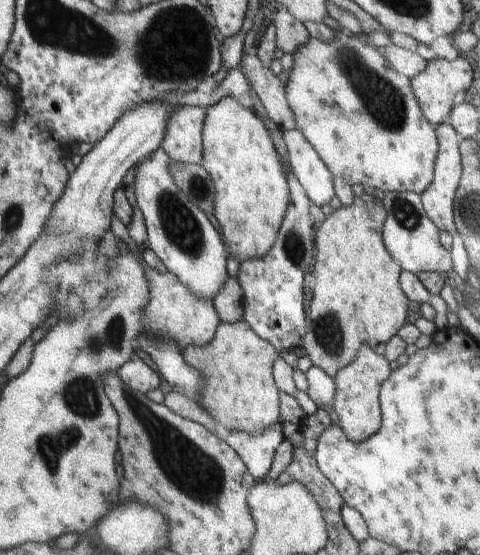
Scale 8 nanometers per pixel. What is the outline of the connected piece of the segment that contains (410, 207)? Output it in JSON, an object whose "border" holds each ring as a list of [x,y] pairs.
{"border":[[[386,192],[386,194],[380,194],[380,200],[386,210],[386,220],[382,226],[382,244],[384,244],[386,252],[390,254],[390,258],[394,262],[398,262],[402,272],[410,272],[410,274],[418,276],[420,272],[440,274],[440,272],[454,270],[452,254],[440,246],[440,242],[438,242],[440,230],[426,218],[420,194]]]}

